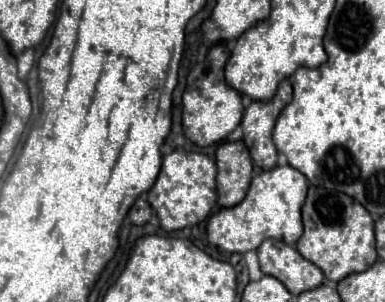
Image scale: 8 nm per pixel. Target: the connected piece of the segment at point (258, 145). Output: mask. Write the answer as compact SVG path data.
M284 80L278 86L276 96L270 102L252 102L242 118L244 144L250 150L250 158L262 168L270 170L276 166L276 146L272 142L272 130L282 108L292 100L292 86Z

